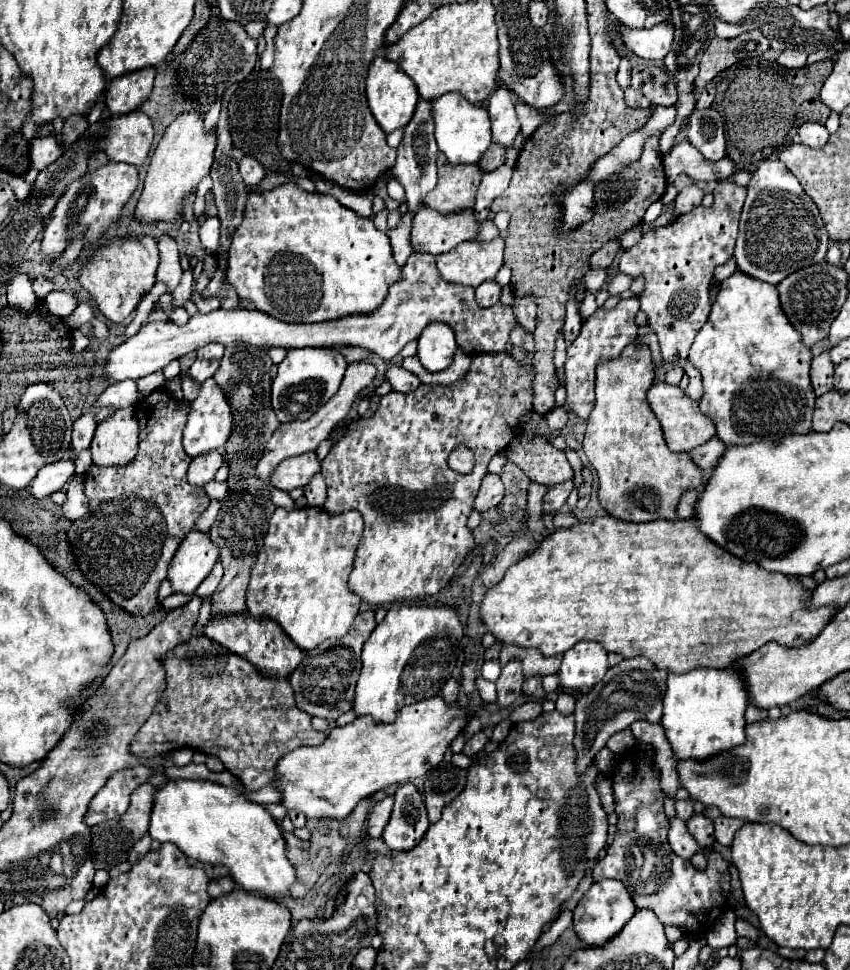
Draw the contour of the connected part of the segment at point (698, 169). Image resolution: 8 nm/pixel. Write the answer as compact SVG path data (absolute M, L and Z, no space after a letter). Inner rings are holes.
M687 140L675 144L665 156L665 176L667 182L673 184L677 174L689 174L695 182L721 182L729 180L735 172L735 164L731 158L721 158L717 162L709 162L703 158Z

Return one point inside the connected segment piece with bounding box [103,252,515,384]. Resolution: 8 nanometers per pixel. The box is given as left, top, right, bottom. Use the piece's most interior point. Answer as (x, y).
(421, 296)

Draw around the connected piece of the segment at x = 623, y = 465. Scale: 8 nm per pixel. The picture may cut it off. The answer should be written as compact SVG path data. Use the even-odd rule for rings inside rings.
M639 340L629 344L621 352L621 356L613 360L603 360L597 366L597 380L595 380L597 402L587 422L583 450L599 476L599 504L613 518L619 520L629 520L629 522L649 522L655 518L675 520L679 498L687 490L697 488L703 478L703 470L699 470L699 466L689 458L687 452L675 454L667 448L661 432L661 424L651 412L645 398L649 386L653 384L653 378L655 378L655 366L651 362L649 346Z

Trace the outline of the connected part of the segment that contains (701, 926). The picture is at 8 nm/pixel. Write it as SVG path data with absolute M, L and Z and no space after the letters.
M631 748L617 758L617 768L613 770L613 794L615 794L615 814L617 814L617 834L613 844L607 848L605 858L601 858L593 868L595 882L603 878L615 878L625 884L629 890L633 902L637 908L649 908L657 914L663 926L675 926L681 928L687 936L699 936L703 930L711 926L713 920L717 920L727 902L727 894L723 890L723 878L729 874L729 862L717 854L711 852L707 858L707 866L703 870L695 868L691 860L685 860L677 854L673 854L669 842L667 842L667 830L669 822L663 812L663 792L659 786L659 768L653 762L647 762L639 756L639 748Z

